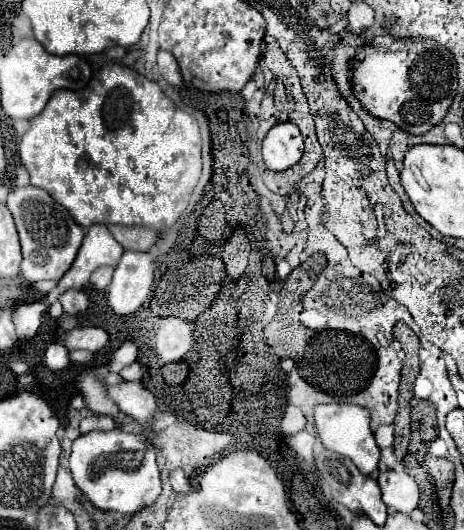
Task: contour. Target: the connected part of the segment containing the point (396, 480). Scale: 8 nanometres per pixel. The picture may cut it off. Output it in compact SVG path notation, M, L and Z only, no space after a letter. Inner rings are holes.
M393 469L379 471L377 481L383 491L383 503L391 511L411 513L417 507L419 487L413 481L413 477L407 475L405 471L393 471Z

